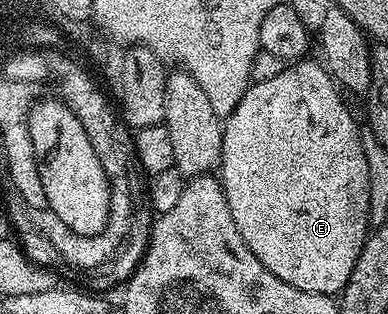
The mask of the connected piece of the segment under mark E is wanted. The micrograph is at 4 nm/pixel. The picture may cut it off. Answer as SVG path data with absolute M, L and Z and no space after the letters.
M299 60L286 65L280 72L276 72L276 76L272 76L272 80L264 80L263 82L255 82L244 92L244 96L240 100L240 104L236 104L236 108L224 120L222 128L222 165L220 167L220 181L222 190L226 194L226 203L232 212L232 220L236 220L236 232L240 232L240 236L244 236L244 244L248 244L248 248L252 252L252 256L256 256L256 260L260 260L260 264L264 264L264 268L268 268L268 272L272 272L272 276L280 276L280 280L284 280L284 284L292 284L292 288L300 288L300 292L316 292L317 294L329 294L331 296L341 295L342 289L348 284L348 280L352 276L352 268L356 268L356 260L362 251L362 245L366 242L368 233L368 225L366 221L370 218L370 162L366 159L366 150L362 147L362 134L358 131L358 126L354 123L354 118L350 115L350 110L346 107L346 102L341 98L339 87L330 76L329 70L321 61L315 60Z

